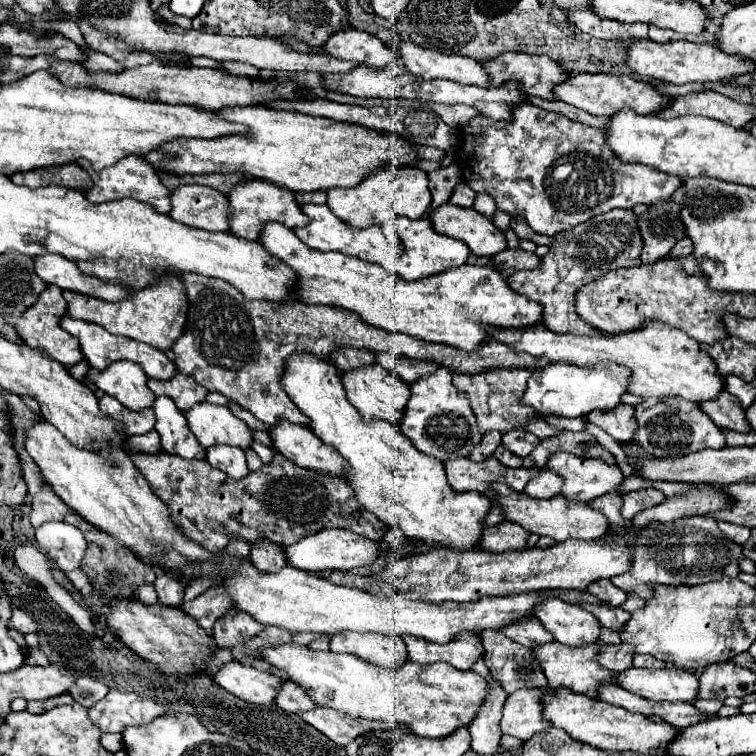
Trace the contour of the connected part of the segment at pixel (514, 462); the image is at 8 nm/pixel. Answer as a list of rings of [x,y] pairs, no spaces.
[[[499,446],[497,450],[495,450],[495,454],[493,454],[503,466],[507,466],[507,468],[519,468],[521,466],[521,462],[523,462],[523,458],[519,458],[519,456],[515,456],[515,454],[511,454],[509,450],[505,450],[503,446]]]

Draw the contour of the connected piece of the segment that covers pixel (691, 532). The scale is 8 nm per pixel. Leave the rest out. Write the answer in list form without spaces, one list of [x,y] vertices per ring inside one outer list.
[[[683,518],[679,522],[647,528],[633,546],[633,568],[621,576],[611,578],[615,586],[627,594],[653,598],[653,584],[705,584],[723,576],[739,574],[739,560],[743,558],[741,546],[731,542],[719,528],[715,518]]]

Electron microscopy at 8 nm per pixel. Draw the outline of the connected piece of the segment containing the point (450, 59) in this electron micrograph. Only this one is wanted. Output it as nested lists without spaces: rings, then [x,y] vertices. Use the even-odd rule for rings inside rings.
[[[401,42],[401,56],[411,74],[427,80],[455,80],[461,84],[489,86],[487,70],[473,58],[459,54],[441,54],[421,48],[413,42]]]

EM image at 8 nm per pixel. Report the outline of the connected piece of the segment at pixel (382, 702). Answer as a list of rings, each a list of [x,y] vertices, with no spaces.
[[[281,644],[263,648],[265,660],[289,674],[291,682],[301,686],[317,706],[335,708],[353,718],[381,720],[389,724],[407,726],[423,738],[447,738],[455,730],[469,726],[487,698],[489,682],[475,672],[455,670],[447,662],[415,664],[405,662],[401,670],[389,672],[371,666],[353,654],[315,652],[307,646]]]

